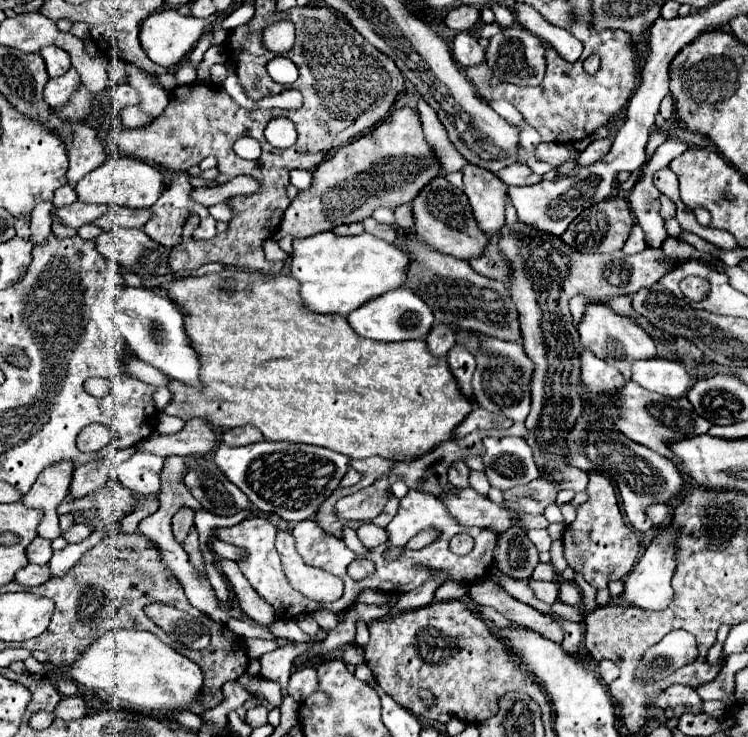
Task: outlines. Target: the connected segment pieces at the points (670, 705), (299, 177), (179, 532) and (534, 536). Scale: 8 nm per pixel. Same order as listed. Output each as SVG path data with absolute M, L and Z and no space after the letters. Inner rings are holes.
M671 685L665 689L659 699L655 699L655 707L671 709L679 717L685 713L703 713L703 701L695 689L685 685Z
M295 169L295 171L291 171L291 179L289 181L297 189L309 189L309 185L311 185L311 173L303 171L303 169Z
M179 509L173 515L173 537L179 543L183 543L185 537L189 535L189 531L193 529L193 517L195 517L195 513L191 509Z
M543 529L543 531L527 531L527 535L529 535L529 539L533 541L533 545L537 547L537 551L549 551L551 549L551 543L553 543L553 539L549 537L549 533L547 533L547 529Z

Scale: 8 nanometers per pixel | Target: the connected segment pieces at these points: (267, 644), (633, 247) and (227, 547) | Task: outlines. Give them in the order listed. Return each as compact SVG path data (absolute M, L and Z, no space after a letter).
M245 639L245 645L247 645L247 655L251 659L257 659L263 653L275 651L279 647L275 641L263 641L263 639Z
M635 223L631 229L631 235L627 239L627 243L623 245L622 251L625 254L635 254L643 251L647 247L645 243L645 233L643 229L639 229L639 225Z
M213 541L211 543L211 549L221 557L221 559L233 559L233 561L241 561L245 559L245 549L237 547L237 545L231 545L231 543L225 543L225 541Z

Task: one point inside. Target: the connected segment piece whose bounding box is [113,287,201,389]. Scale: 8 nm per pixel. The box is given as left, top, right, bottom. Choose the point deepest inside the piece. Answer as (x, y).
(154, 329)

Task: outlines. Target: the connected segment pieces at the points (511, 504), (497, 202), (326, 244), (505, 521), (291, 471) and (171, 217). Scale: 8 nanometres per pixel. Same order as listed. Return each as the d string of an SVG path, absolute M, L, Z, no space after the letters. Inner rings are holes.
M541 475L529 485L521 485L505 491L503 499L505 499L505 507L511 509L513 513L525 511L531 515L543 515L545 507L555 503L557 493L559 493L559 485L555 485L555 481L551 481L549 477Z
M467 163L463 169L463 191L469 197L473 215L485 233L495 233L505 225L507 185L487 169Z
M325 231L307 239L295 239L293 247L295 253L291 255L291 275L301 283L301 297L305 301L305 307L315 313L337 313L343 317L347 317L367 301L381 297L395 287L403 287L407 265L411 263L411 255L407 251L393 243L377 239L371 233L361 233L357 237L337 237L335 233Z
M451 489L441 497L449 513L465 527L487 527L495 533L505 533L513 525L513 513L501 505L475 493L475 489Z
M257 441L247 447L227 447L219 443L213 461L259 511L277 513L285 521L311 519L319 505L339 487L349 467L345 455L291 441Z
M179 173L179 175L173 179L173 183L163 191L163 195L159 197L159 201L151 207L151 209L153 209L153 217L151 217L151 221L143 227L143 231L145 231L153 241L157 241L157 243L161 243L161 245L165 245L165 247L175 247L175 245L179 245L179 241L181 241L181 231L183 231L183 225L185 225L185 217L189 217L189 215L199 215L199 219L201 219L201 223L199 223L199 227L197 227L197 233L193 233L195 239L211 239L211 237L217 233L217 229L215 229L215 223L217 223L217 221L209 215L207 207L203 207L203 205L191 201L189 191L191 191L191 185L189 185L187 173Z

